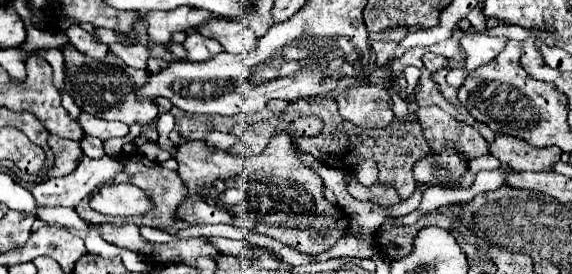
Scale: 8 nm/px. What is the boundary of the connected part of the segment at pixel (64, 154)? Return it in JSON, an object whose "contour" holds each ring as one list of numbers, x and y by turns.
{"contour":[[52,134,48,138,48,144,52,146,52,150,56,154,56,164,54,164,52,170,46,172,46,178,58,178,58,176,66,176,66,174,74,172,78,162,84,158,80,142,64,140,64,138]]}

